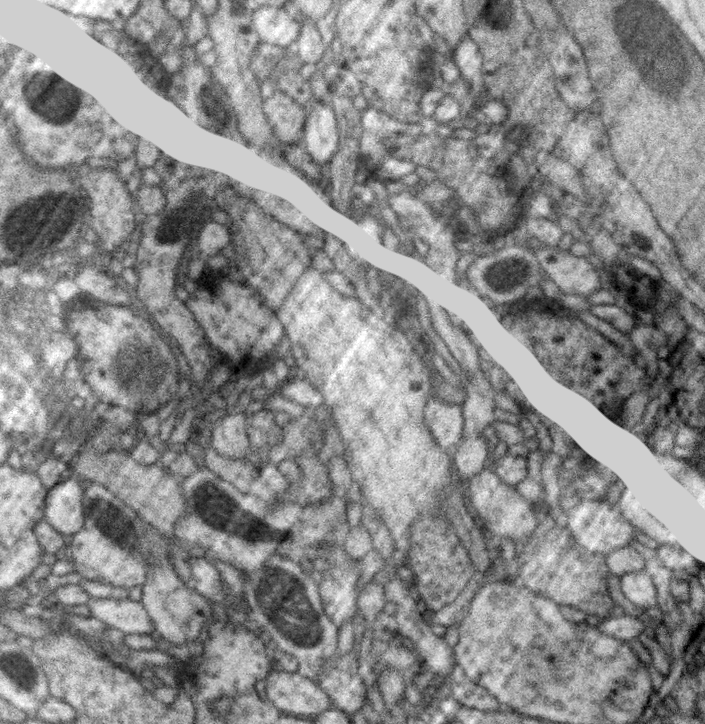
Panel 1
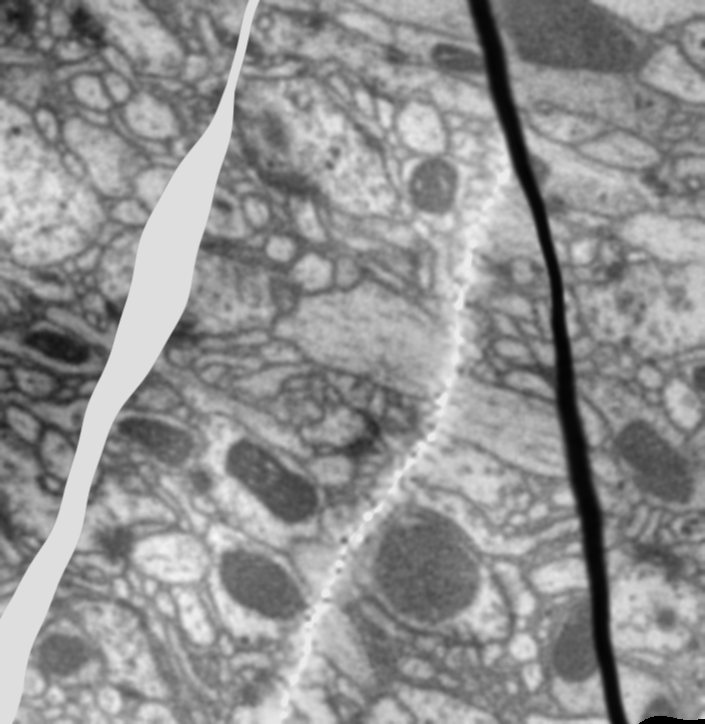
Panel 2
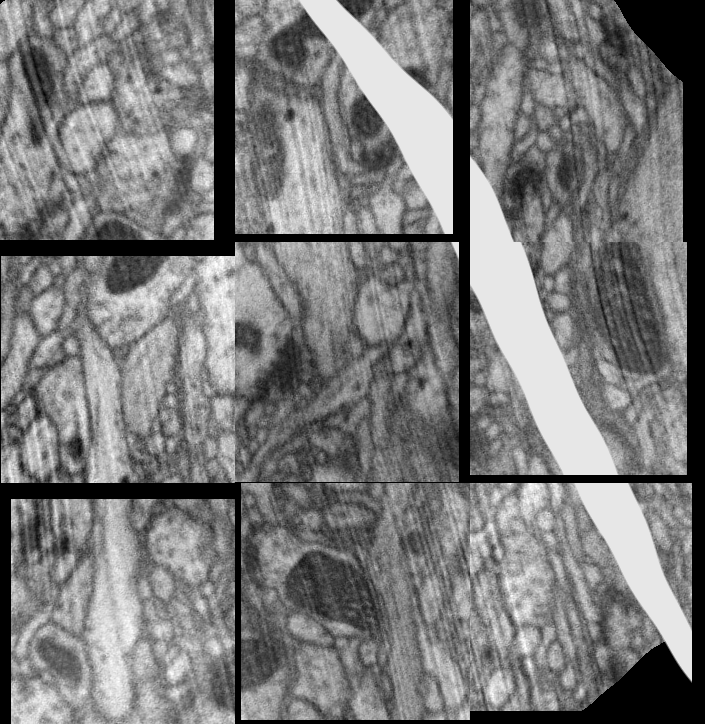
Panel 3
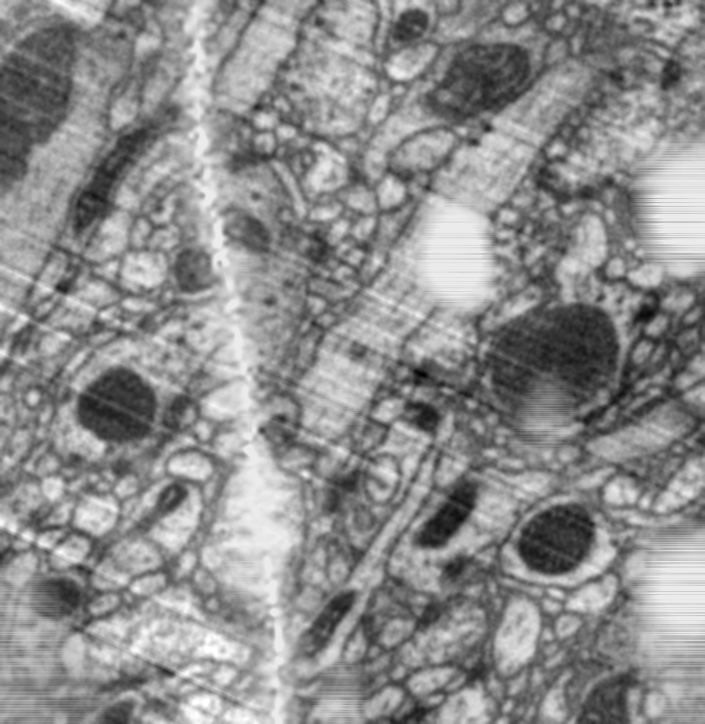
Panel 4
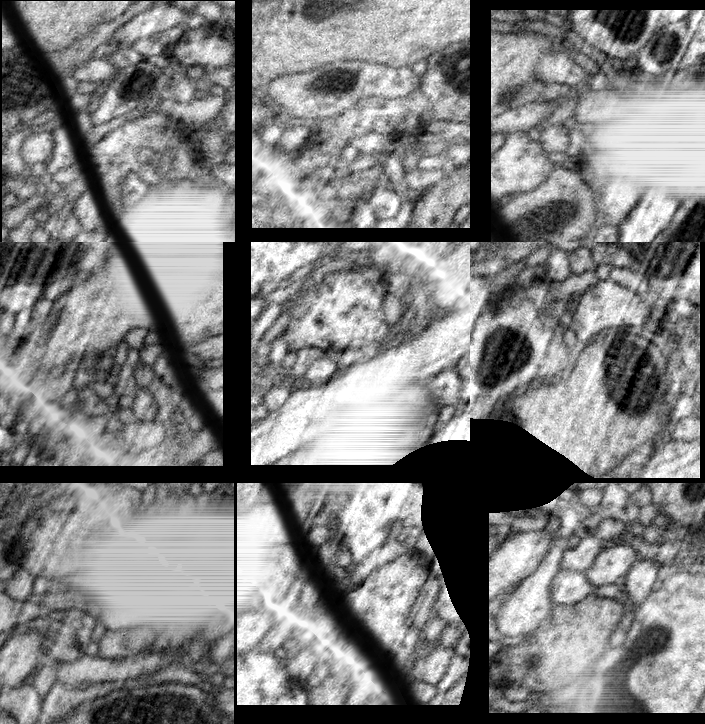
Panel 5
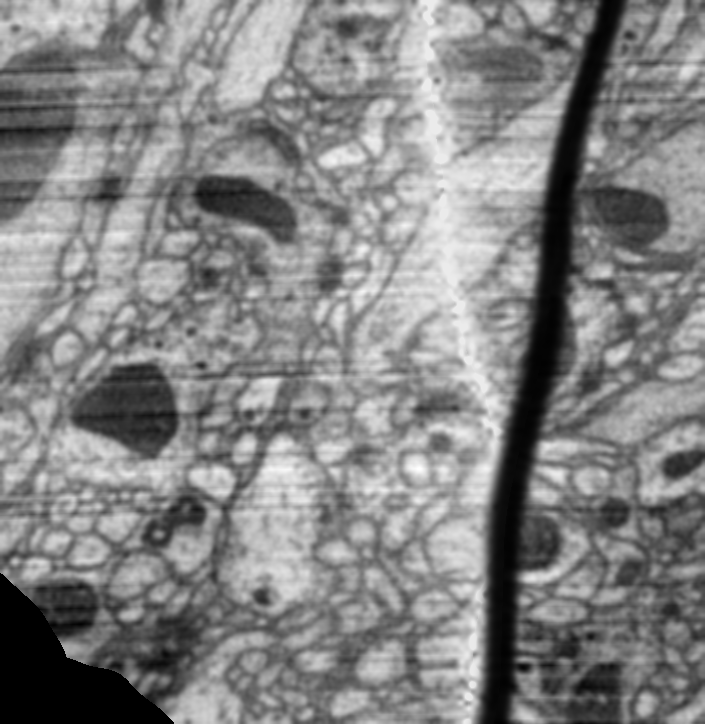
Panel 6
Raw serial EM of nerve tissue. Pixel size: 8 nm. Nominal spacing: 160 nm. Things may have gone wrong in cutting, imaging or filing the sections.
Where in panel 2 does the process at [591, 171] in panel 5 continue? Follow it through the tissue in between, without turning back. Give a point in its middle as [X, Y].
[40, 384]

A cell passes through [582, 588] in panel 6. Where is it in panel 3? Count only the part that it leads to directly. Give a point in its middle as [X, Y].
[45, 311]

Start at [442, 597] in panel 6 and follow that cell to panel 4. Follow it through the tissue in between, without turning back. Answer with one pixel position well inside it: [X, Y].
[396, 630]

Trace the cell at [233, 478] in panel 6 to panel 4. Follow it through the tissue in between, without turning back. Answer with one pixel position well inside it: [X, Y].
[192, 465]

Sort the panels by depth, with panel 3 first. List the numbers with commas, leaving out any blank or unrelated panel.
3, 5, 1, 2, 4, 6

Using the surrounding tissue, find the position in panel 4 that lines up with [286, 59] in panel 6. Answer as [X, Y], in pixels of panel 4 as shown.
[279, 82]

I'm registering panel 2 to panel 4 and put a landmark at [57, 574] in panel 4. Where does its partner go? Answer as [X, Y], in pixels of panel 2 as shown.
[70, 91]

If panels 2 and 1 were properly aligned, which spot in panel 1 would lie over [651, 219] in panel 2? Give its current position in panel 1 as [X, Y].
[470, 35]

